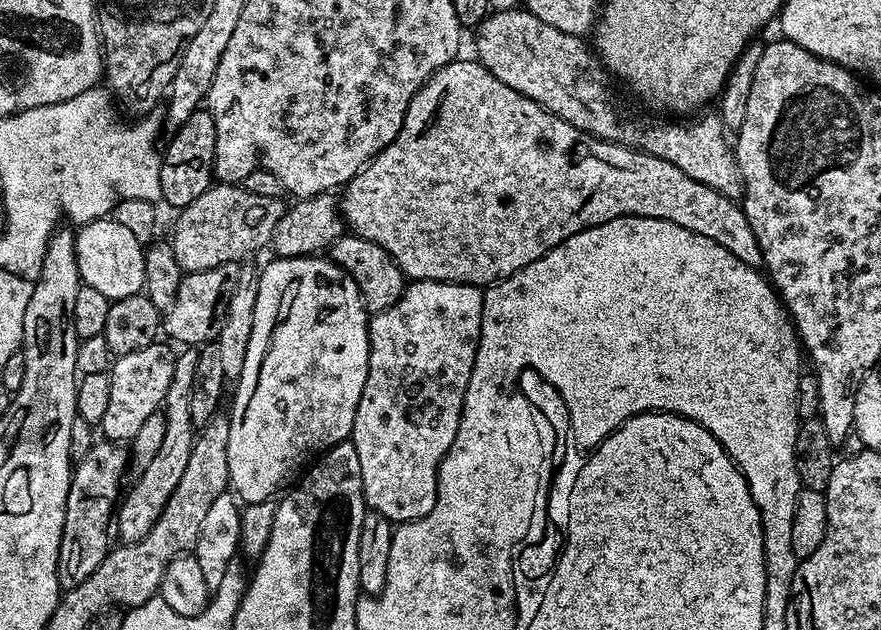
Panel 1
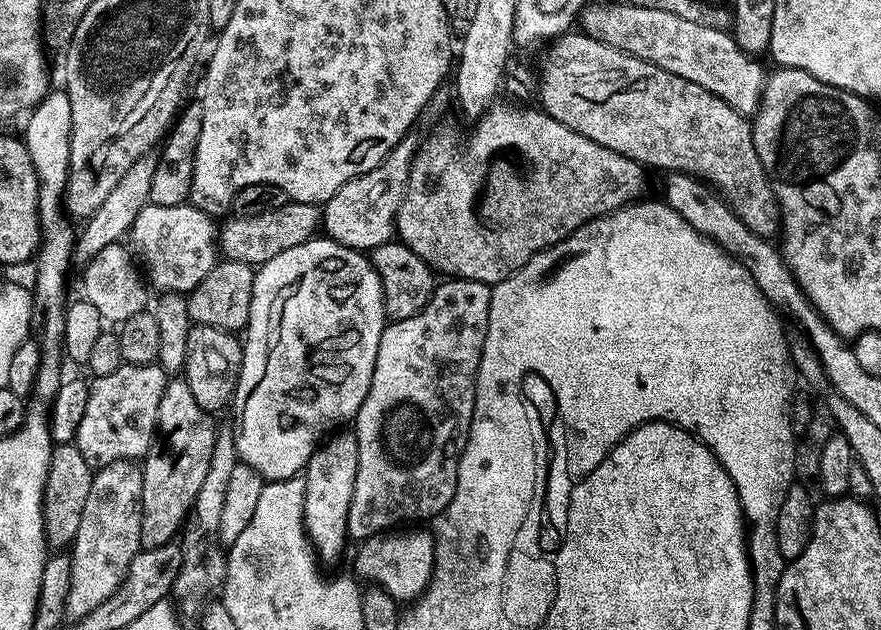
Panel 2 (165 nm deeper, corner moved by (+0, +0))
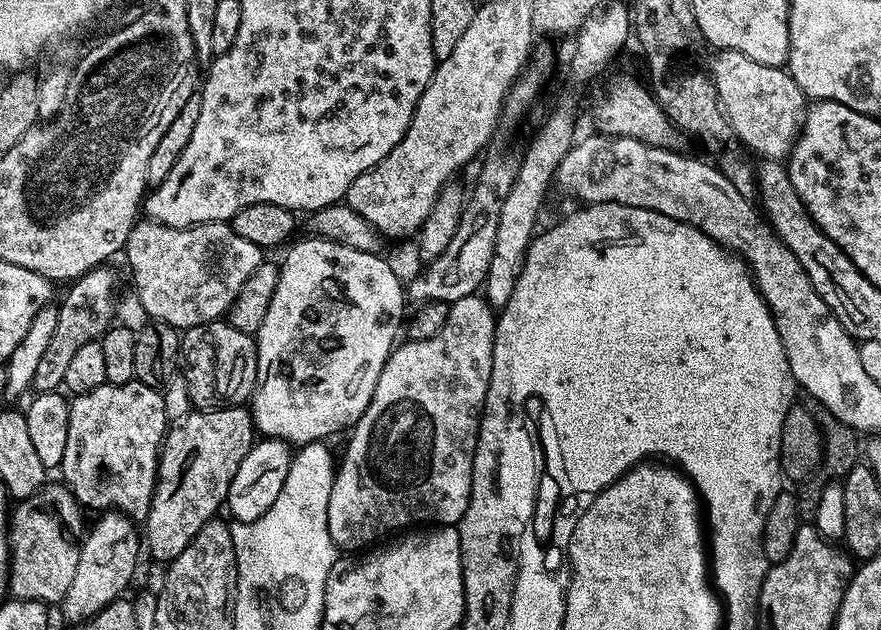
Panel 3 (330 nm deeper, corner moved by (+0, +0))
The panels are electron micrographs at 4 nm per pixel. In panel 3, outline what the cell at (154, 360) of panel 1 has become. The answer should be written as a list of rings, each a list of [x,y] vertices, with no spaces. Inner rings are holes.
[[[133,379],[124,385],[105,382],[89,392],[71,397],[68,405],[68,429],[66,430],[66,454],[58,469],[63,483],[78,504],[85,509],[115,510],[123,513],[133,522],[143,522],[150,510],[151,498],[155,492],[157,468],[160,465],[161,444],[169,431],[170,421],[163,409],[164,393]]]

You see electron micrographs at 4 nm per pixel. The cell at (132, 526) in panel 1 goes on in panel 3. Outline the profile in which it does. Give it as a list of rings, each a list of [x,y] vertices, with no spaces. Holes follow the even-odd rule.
[[[244,406],[195,409],[189,412],[182,426],[165,433],[155,492],[142,524],[145,547],[158,564],[169,564],[178,558],[198,531],[219,513],[218,508],[225,507],[227,484],[234,482],[242,458],[246,458],[254,443],[252,414]]]

